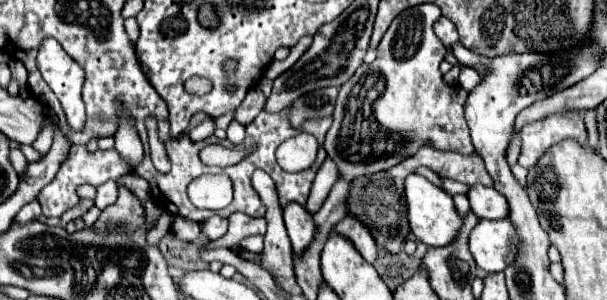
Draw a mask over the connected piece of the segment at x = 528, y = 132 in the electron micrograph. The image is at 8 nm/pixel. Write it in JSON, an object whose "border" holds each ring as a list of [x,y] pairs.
{"border":[[[566,113],[566,115],[550,115],[542,121],[530,123],[520,131],[522,137],[522,151],[518,163],[530,169],[546,149],[566,137],[574,137],[580,143],[586,143],[586,127],[580,113]]]}

